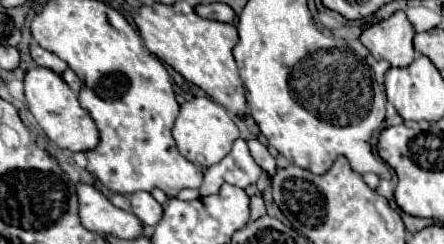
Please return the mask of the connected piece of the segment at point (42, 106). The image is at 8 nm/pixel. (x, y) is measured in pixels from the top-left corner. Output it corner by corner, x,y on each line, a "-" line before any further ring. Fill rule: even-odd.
36,66
26,72
24,86
26,86
26,104
28,104
30,112
52,142
56,142
60,148
72,150
72,152
90,150
98,144
98,128
96,128
94,120
80,106
78,96
70,90
70,86
62,80
62,76
58,76
50,68

